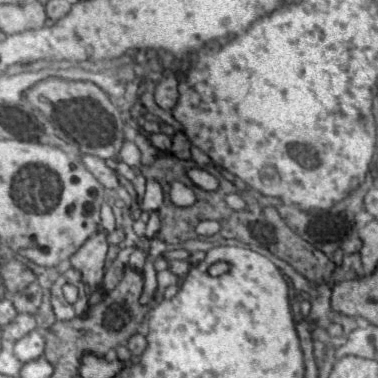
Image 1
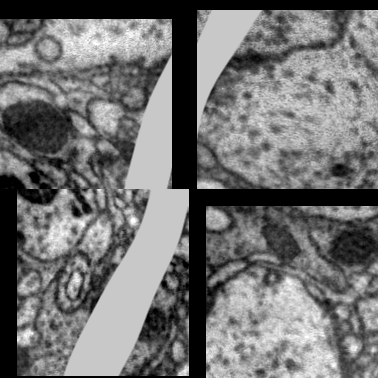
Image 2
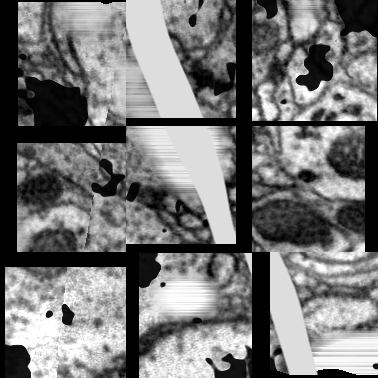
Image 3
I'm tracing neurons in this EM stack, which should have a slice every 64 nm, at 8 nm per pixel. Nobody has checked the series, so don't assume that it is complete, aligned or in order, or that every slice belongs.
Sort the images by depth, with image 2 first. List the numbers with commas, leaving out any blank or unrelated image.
2, 1, 3

